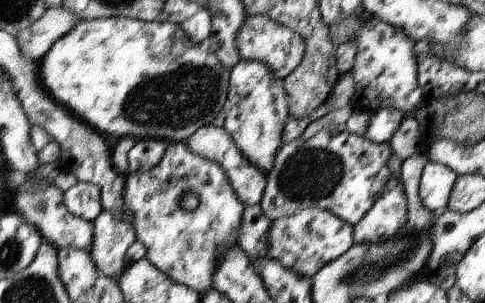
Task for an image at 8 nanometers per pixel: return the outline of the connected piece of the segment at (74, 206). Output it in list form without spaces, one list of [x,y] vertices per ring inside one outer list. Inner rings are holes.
[[[80,180],[64,192],[64,205],[78,217],[94,222],[102,213],[102,190],[95,183]]]

